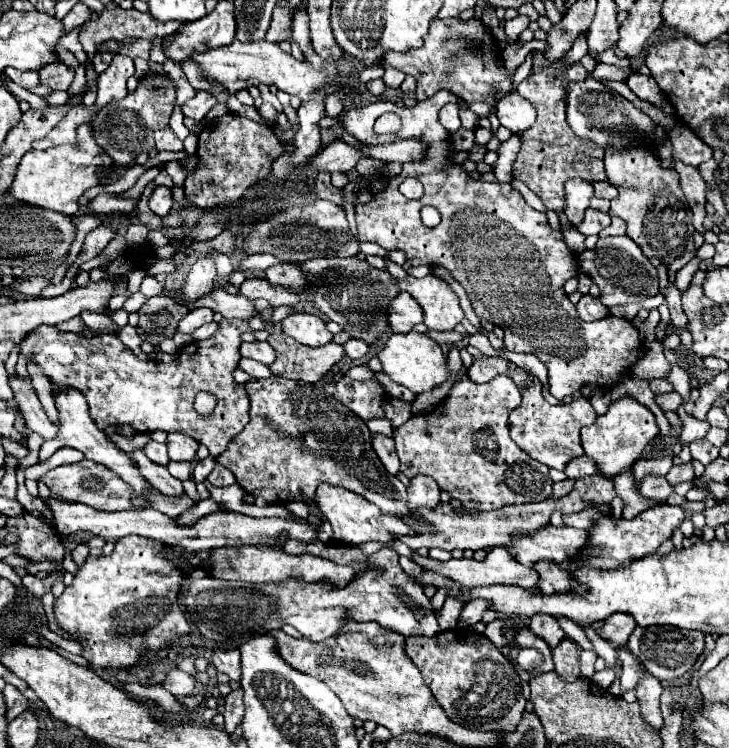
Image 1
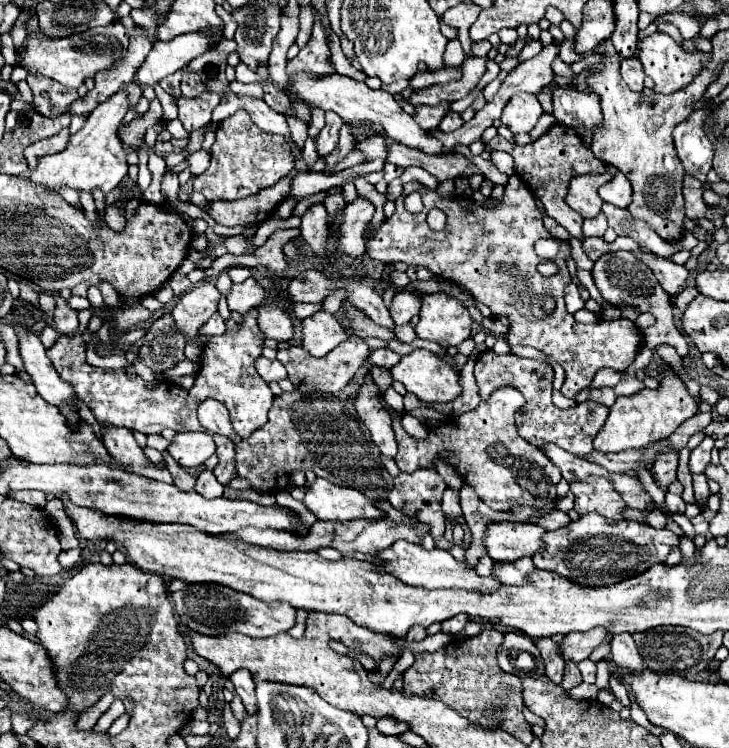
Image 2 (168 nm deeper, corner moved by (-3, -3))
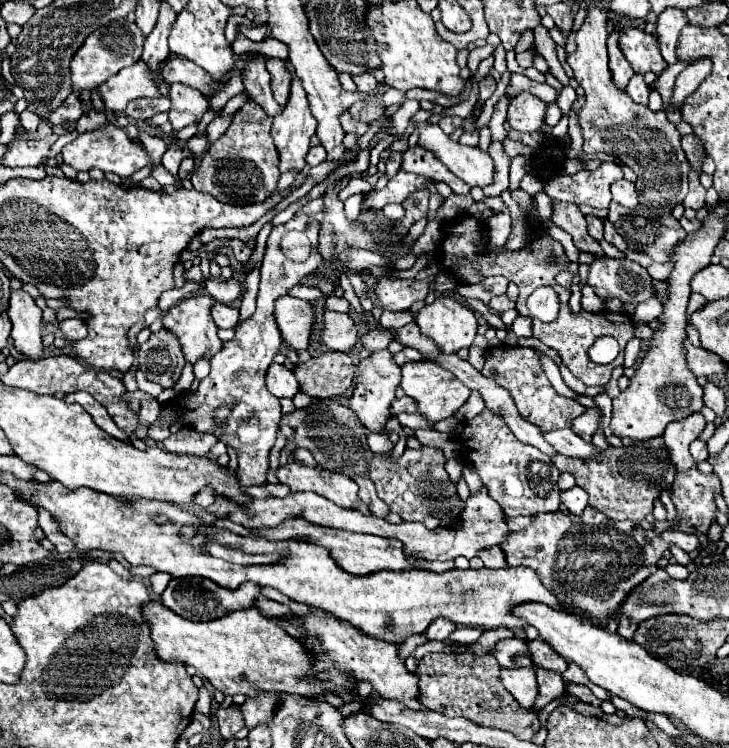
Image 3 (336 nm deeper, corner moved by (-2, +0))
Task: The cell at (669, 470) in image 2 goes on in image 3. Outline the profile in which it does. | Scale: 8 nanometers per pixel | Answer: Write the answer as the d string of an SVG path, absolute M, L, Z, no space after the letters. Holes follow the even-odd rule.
M700 411L694 413L694 415L688 415L686 419L672 421L666 427L662 437L664 437L666 449L670 451L670 459L678 467L678 471L696 467L696 461L692 459L692 455L688 451L688 445L702 433L704 427L706 427L706 419Z

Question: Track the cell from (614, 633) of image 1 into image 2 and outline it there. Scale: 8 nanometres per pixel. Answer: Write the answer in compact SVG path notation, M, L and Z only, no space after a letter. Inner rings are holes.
M597 626L595 630L587 630L581 634L567 634L563 642L559 642L561 646L561 654L565 660L575 660L581 662L585 658L589 658L589 654L603 644L603 640L611 640L613 634L609 630L605 630L603 626Z

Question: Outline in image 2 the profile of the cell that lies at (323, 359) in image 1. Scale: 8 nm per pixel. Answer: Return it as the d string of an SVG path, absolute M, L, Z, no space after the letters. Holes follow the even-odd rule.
M343 342L343 344L335 346L327 356L321 356L321 358L315 358L315 356L307 354L301 346L289 346L287 350L277 350L277 360L287 368L287 378L293 382L295 388L301 388L307 394L313 392L313 390L335 394L343 386L349 384L353 374L367 360L367 354L371 354L367 344L363 344L363 342Z

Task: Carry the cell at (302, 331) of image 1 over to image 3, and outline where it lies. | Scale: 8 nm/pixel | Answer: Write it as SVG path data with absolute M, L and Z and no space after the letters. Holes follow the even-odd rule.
M326 311L324 313L322 341L332 351L348 353L358 343L358 337L360 337L358 327L348 313L336 313L336 311Z

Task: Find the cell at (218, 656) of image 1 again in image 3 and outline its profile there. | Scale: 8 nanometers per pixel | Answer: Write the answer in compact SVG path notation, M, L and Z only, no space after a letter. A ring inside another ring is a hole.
M258 695L258 699L246 699L246 703L240 707L246 727L254 729L260 723L270 723L280 703L280 695Z

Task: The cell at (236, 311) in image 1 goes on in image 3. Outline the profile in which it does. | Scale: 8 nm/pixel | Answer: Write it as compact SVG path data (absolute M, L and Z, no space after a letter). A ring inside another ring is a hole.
M290 295L278 299L276 321L286 343L290 343L298 351L308 349L312 325L316 323L314 307L310 301L302 301Z

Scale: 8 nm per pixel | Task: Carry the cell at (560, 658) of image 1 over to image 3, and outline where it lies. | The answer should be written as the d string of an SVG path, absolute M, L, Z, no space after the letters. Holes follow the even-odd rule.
M570 685L570 687L566 687L566 691L570 693L570 695L574 695L574 697L578 697L580 701L584 701L584 703L590 703L590 705L602 705L602 701L600 699L596 699L594 695L592 695L592 691L586 687L586 685Z

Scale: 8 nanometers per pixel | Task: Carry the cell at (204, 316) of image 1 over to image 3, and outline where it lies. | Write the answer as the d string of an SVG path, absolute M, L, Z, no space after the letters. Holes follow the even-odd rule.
M214 303L212 317L220 329L230 329L230 327L236 327L236 323L238 323L238 309L232 305Z

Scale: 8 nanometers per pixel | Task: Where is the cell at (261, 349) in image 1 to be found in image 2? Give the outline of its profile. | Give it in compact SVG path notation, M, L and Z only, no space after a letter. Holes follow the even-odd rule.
M259 356L255 360L255 370L259 372L259 376L265 380L265 382L279 382L281 378L285 378L287 370L285 366L279 362L279 360L269 360L265 356Z

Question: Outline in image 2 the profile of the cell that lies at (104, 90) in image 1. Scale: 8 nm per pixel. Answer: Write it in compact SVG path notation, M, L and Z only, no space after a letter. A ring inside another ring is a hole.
M125 86L123 90L101 102L89 114L83 130L71 136L67 150L39 158L37 166L31 170L29 180L39 186L45 186L49 192L55 194L59 194L63 186L69 186L75 192L89 192L89 194L93 190L101 190L107 194L109 190L119 186L121 180L127 176L127 160L125 160L125 148L117 138L117 128L123 116L127 114L127 110L129 110L129 96Z

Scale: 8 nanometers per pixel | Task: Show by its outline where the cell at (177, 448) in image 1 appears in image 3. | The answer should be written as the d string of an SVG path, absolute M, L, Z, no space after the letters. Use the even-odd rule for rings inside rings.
M182 427L178 433L172 433L162 441L162 447L176 455L206 455L210 447L218 441L216 435L194 431L192 427Z

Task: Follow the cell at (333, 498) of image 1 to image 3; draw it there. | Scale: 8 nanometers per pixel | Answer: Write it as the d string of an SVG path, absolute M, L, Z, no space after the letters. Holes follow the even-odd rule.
M292 461L284 467L278 467L276 477L280 483L288 485L292 491L312 491L342 507L370 513L368 505L358 497L358 485L342 473L326 471L320 467L312 469Z

